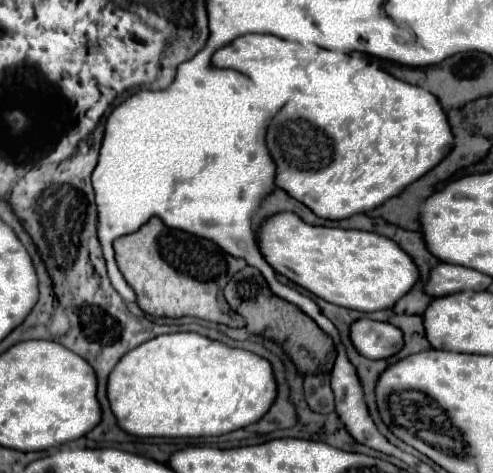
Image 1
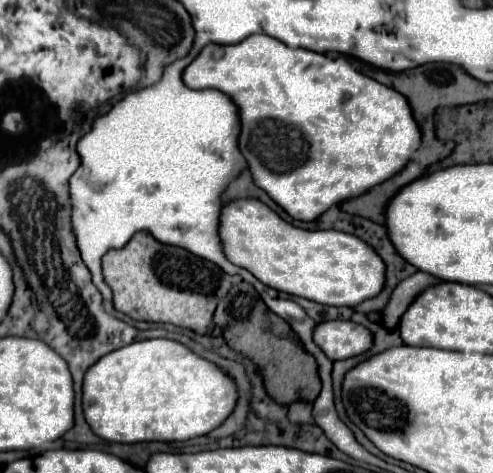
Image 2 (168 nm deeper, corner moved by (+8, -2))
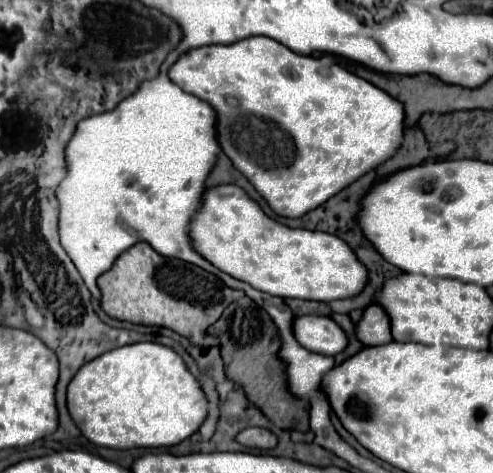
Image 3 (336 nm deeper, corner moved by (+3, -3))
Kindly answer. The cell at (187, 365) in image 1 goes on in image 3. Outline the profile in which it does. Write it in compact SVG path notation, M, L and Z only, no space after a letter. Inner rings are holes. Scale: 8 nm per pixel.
M133 343L85 363L67 385L67 409L81 435L99 447L171 447L201 427L207 399L171 347Z

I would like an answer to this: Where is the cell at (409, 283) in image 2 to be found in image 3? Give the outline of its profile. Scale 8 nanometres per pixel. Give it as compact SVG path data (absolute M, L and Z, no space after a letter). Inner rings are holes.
M369 305L355 325L355 337L363 345L385 345L393 341L387 313L379 305Z

